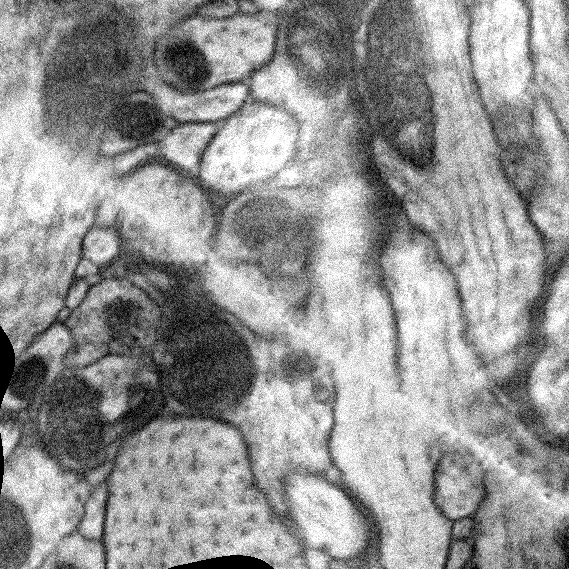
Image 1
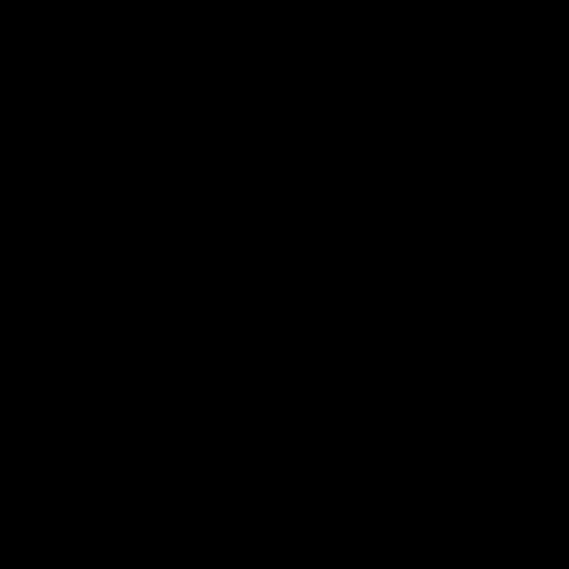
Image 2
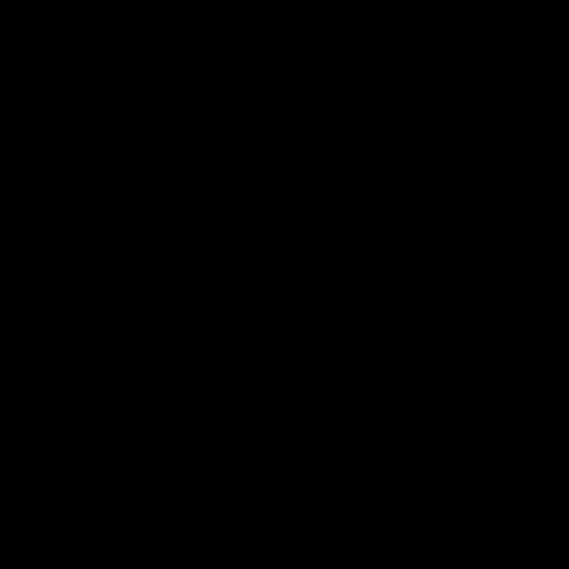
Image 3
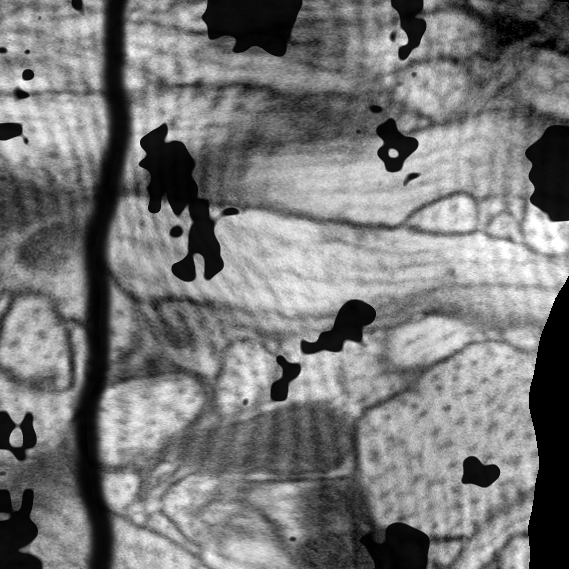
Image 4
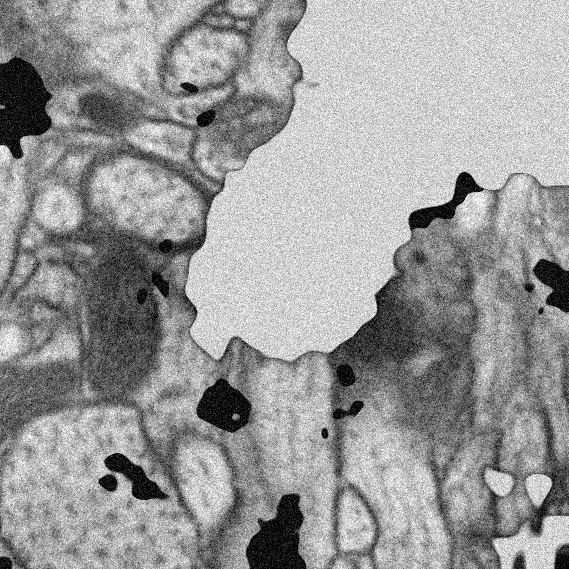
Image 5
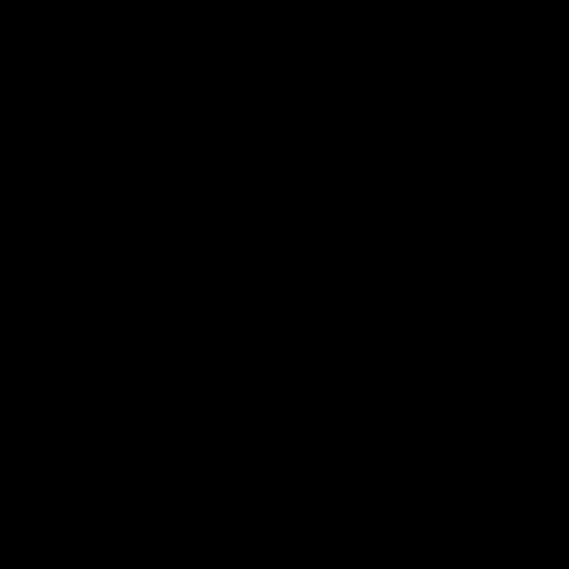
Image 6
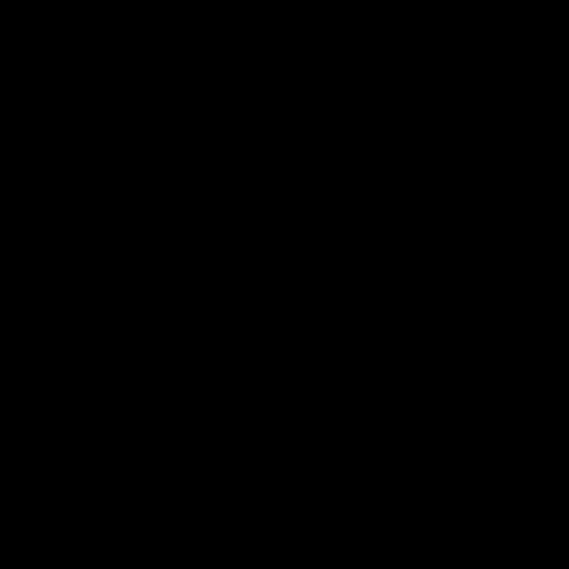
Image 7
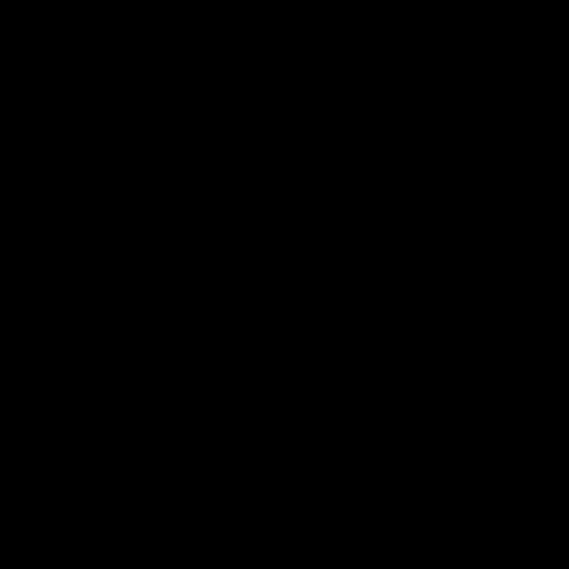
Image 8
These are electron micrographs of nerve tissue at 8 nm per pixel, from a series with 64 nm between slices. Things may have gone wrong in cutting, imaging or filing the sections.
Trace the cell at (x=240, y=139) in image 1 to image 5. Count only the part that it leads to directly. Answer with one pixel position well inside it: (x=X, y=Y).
(x=243, y=146)

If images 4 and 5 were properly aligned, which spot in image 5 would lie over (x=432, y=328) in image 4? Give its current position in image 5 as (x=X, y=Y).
(x=220, y=494)

